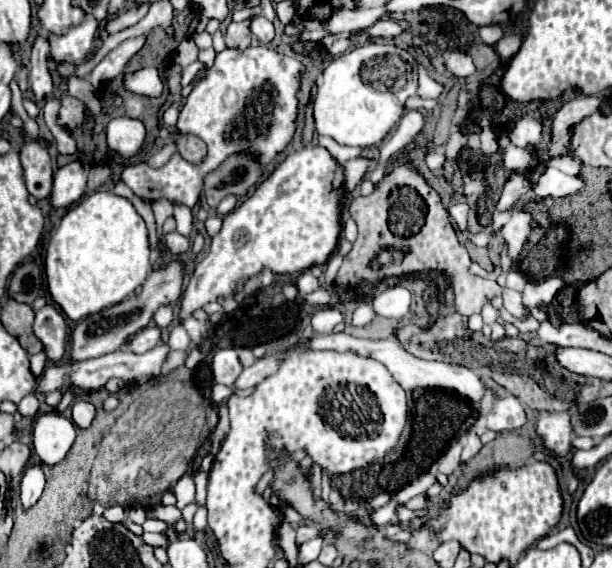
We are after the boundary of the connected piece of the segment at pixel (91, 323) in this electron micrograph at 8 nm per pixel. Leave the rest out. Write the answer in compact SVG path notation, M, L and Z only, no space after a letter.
M179 260L167 264L161 270L153 270L145 280L139 298L131 296L111 308L105 308L81 320L75 326L73 336L71 336L71 360L87 360L87 358L97 358L97 356L115 352L125 340L129 340L133 334L137 334L141 328L145 328L151 322L155 310L161 304L177 302L177 298L181 296L181 284L183 284L183 264Z

